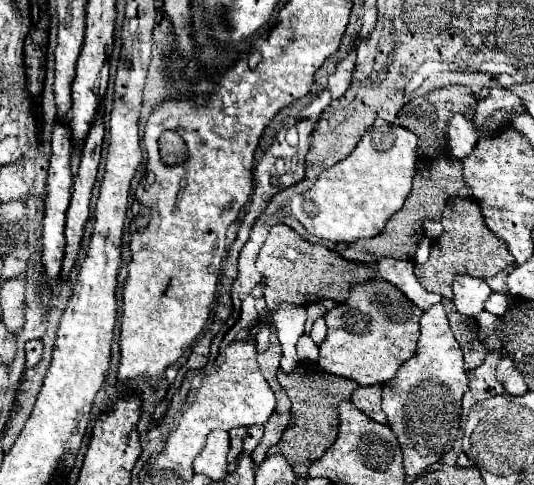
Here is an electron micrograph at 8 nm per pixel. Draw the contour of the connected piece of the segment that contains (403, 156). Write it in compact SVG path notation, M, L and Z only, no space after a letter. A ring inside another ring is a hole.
M378 118L348 158L324 170L308 192L292 198L294 218L308 234L336 244L378 236L410 194L416 174L416 140L408 128Z

